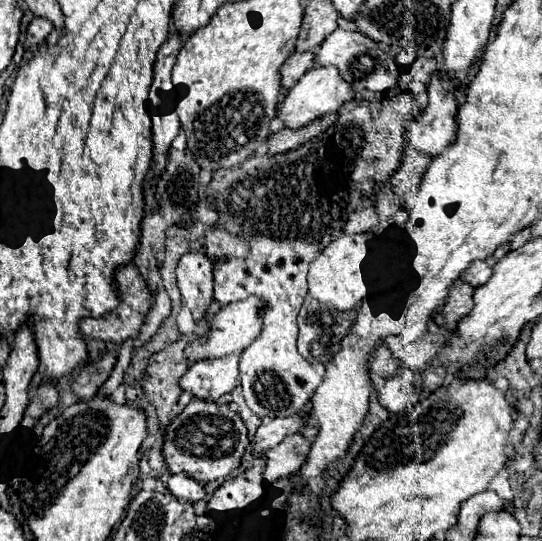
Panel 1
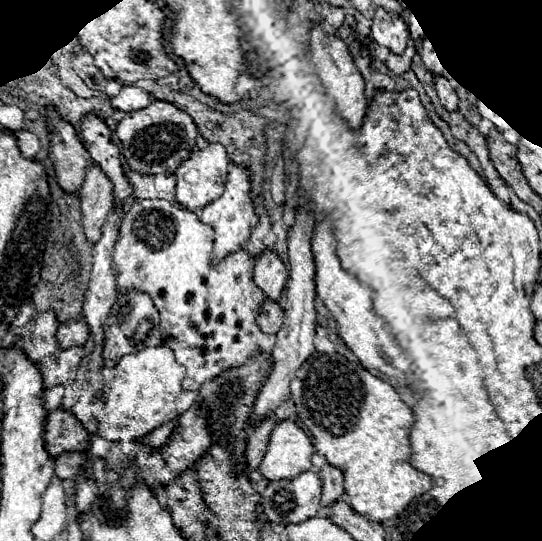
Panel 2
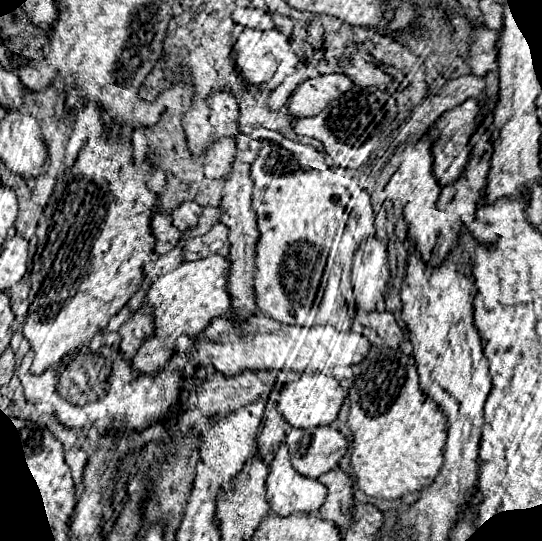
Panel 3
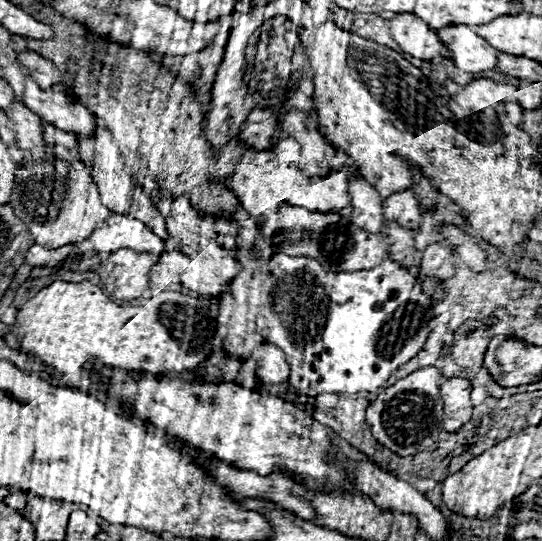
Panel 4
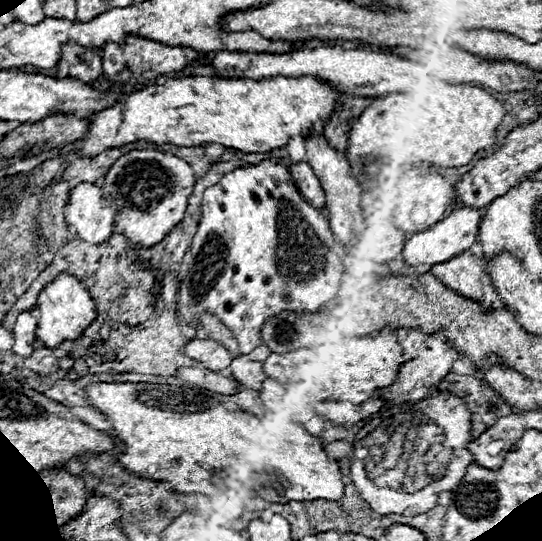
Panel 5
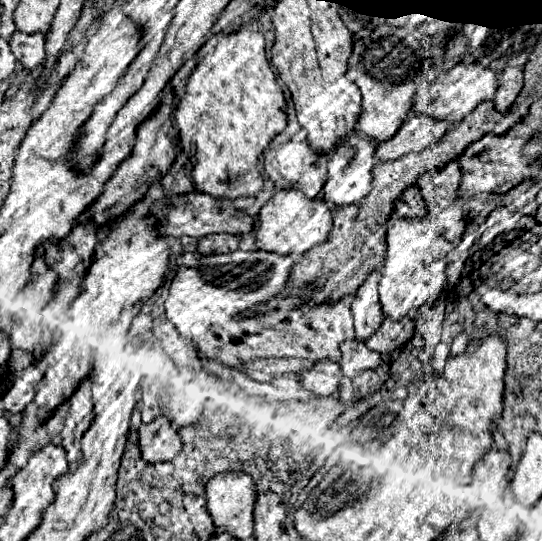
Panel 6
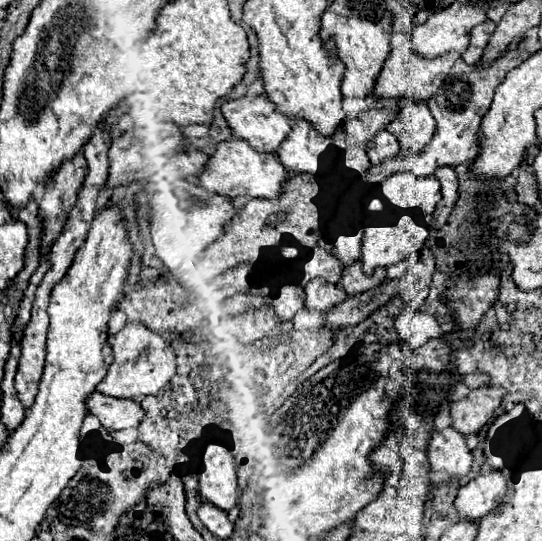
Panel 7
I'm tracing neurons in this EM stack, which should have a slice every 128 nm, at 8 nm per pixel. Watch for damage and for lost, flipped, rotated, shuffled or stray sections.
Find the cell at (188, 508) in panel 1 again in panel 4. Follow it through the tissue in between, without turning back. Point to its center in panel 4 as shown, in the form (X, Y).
(479, 486)

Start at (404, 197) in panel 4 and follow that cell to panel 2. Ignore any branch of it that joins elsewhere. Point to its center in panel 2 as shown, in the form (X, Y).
(70, 334)

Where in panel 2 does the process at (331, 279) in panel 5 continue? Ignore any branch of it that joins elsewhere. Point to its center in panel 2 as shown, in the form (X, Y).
(210, 320)

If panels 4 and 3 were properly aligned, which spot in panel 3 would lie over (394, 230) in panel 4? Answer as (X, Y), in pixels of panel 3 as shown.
(219, 219)

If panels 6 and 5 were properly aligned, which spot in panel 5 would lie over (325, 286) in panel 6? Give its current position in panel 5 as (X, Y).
(313, 305)

